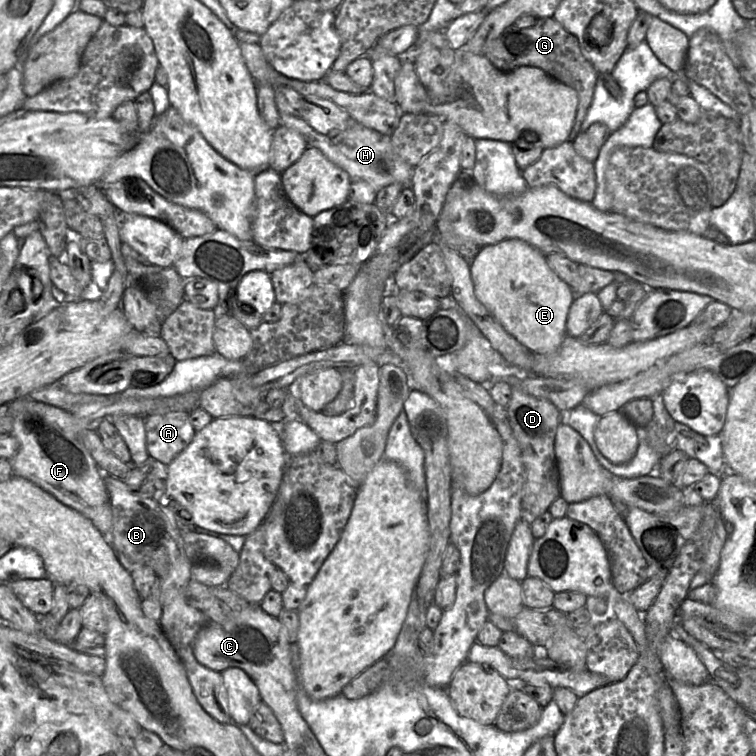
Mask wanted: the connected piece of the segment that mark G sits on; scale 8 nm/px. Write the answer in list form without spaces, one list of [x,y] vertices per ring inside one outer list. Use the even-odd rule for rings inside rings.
[[[539,18],[536,20],[533,26],[528,28],[518,28],[514,26],[507,27],[496,39],[492,40],[485,46],[483,55],[498,70],[507,72],[521,66],[536,67],[543,70],[553,79],[573,88],[578,95],[578,104],[575,119],[573,121],[567,140],[575,140],[585,115],[591,105],[598,73],[593,68],[592,64],[581,54],[577,38],[574,35],[565,30],[553,18]]]

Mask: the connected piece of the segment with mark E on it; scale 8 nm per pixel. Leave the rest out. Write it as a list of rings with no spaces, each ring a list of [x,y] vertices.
[[[506,239],[486,245],[469,263],[474,292],[505,330],[533,353],[556,352],[567,335],[566,322],[574,293],[549,266],[546,256],[520,239]]]

